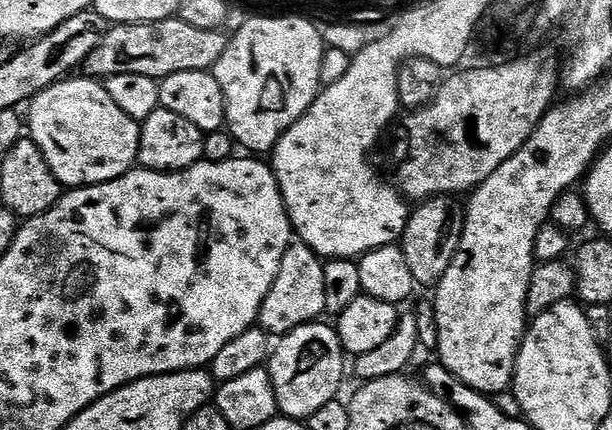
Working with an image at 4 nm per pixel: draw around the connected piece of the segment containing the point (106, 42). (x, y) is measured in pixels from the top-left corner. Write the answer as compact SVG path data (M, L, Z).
M172 17L152 23L124 23L115 25L102 36L85 62L86 74L106 77L117 73L141 73L162 81L173 73L186 71L211 71L216 61L225 53L229 39L222 30L196 29L183 19Z

